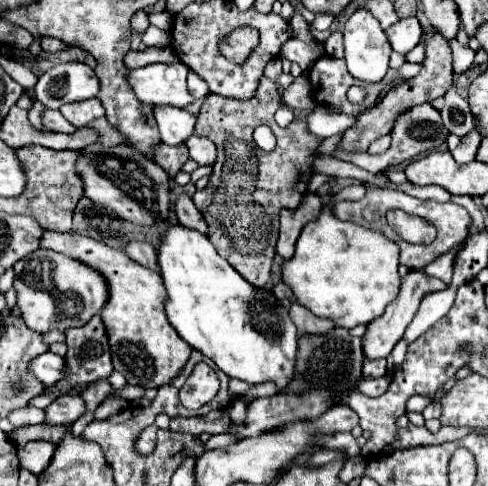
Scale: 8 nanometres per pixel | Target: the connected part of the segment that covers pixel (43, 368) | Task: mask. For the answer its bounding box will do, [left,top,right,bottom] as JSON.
[31,351,67,385]

